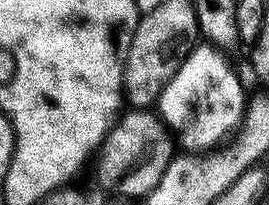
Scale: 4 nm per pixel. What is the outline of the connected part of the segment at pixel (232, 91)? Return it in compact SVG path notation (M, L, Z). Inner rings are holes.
M211 44L193 46L176 75L164 85L164 91L159 96L159 113L178 135L179 145L185 151L200 152L211 147L216 144L211 142L218 141L223 134L231 135L244 118L244 86L223 57L225 55Z

